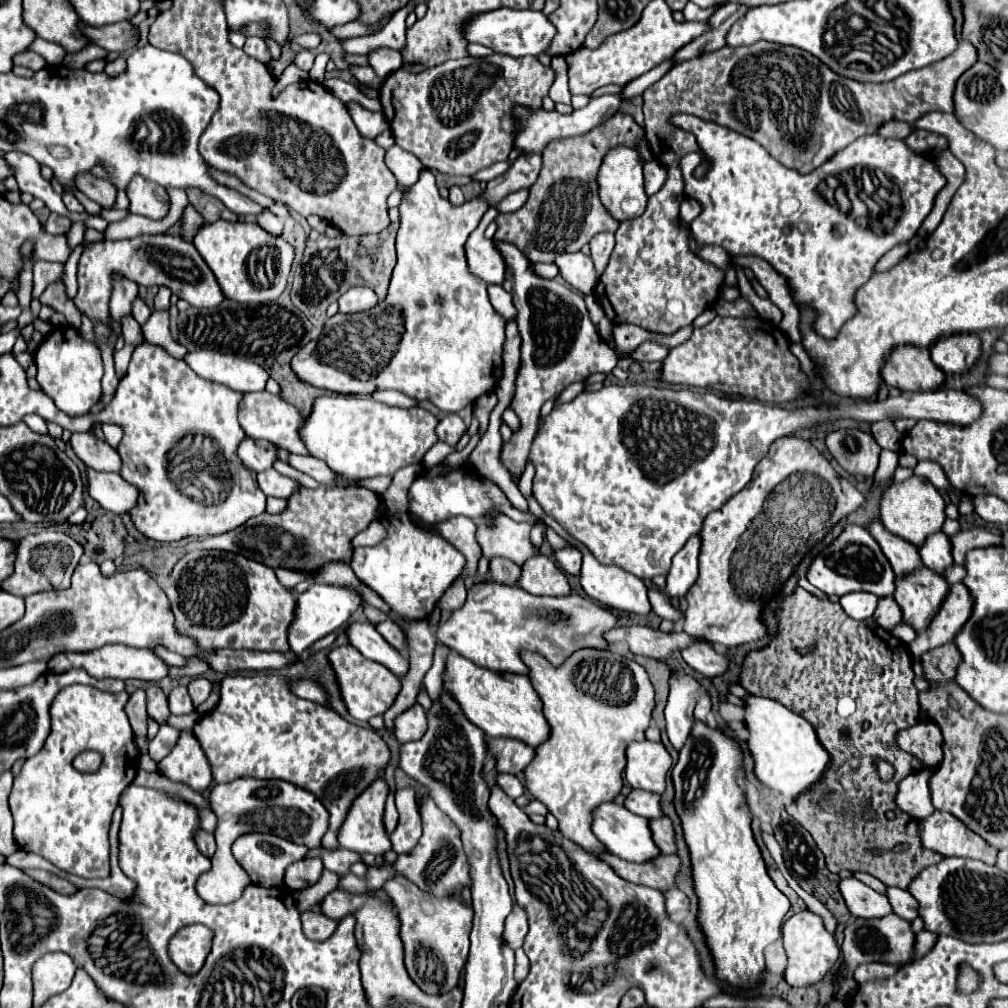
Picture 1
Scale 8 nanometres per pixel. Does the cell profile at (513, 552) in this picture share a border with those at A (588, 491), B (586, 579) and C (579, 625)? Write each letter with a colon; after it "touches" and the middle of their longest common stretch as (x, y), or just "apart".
A: apart
B: apart
C: touches (507, 559)

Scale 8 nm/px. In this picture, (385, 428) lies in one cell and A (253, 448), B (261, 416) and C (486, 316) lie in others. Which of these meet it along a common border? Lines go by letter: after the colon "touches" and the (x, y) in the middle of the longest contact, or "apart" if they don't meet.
A: apart
B: touches (302, 439)
C: touches (353, 394)

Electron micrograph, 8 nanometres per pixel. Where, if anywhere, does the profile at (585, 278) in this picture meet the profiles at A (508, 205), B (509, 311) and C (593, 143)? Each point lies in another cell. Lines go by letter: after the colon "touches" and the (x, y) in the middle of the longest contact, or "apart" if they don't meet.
A: apart
B: apart
C: touches (564, 252)

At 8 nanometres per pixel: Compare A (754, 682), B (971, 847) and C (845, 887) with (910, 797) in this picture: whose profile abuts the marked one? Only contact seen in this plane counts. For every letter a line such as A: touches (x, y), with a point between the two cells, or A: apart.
A: touches (897, 790)
B: touches (927, 816)
C: apart

